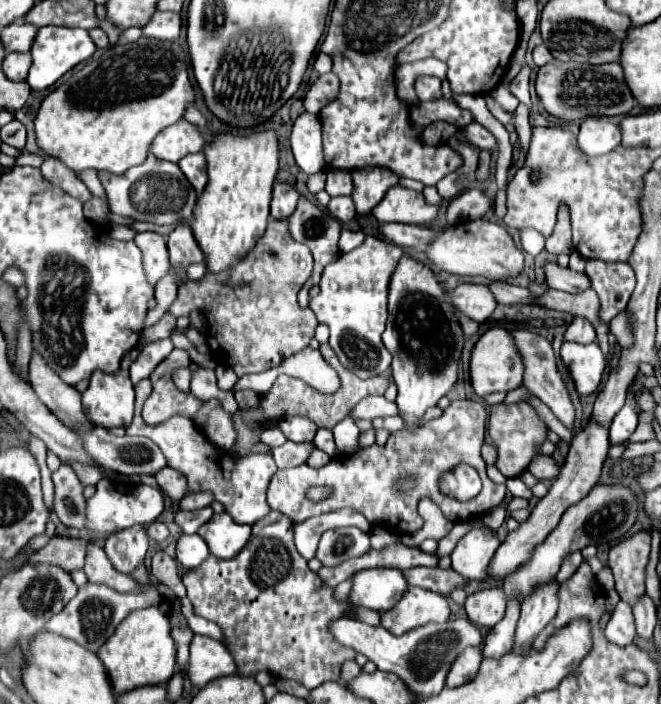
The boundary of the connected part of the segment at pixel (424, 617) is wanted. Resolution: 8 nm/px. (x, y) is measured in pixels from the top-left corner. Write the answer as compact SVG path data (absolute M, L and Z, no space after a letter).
M409 587L395 609L381 613L381 625L395 635L403 635L419 625L445 623L449 615L451 607L443 595L421 587Z

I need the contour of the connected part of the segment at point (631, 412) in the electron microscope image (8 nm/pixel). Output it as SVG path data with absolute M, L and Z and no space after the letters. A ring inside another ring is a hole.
M625 405L611 421L611 427L609 427L609 437L613 443L623 443L631 437L631 433L635 431L637 427L637 413L631 405Z

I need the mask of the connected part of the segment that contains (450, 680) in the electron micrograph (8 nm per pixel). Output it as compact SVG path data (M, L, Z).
M467 647L451 665L447 675L447 687L459 687L475 677L483 657L479 647Z

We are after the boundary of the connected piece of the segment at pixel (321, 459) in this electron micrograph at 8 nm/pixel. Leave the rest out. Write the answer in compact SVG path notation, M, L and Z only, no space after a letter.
M317 447L311 449L311 453L307 457L307 465L311 465L311 467L323 467L323 465L327 465L327 461L331 461L331 457Z

